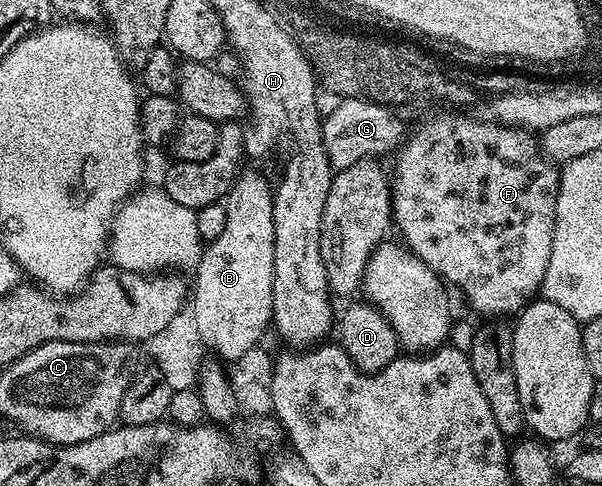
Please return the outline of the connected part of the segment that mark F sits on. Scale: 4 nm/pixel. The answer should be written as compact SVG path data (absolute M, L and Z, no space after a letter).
M443 113L428 125L412 128L395 159L395 177L393 173L390 182L391 211L407 248L448 286L461 289L468 303L484 313L484 318L503 319L506 313L518 314L542 290L555 230L560 170L543 156L538 140L528 130L513 125Z

